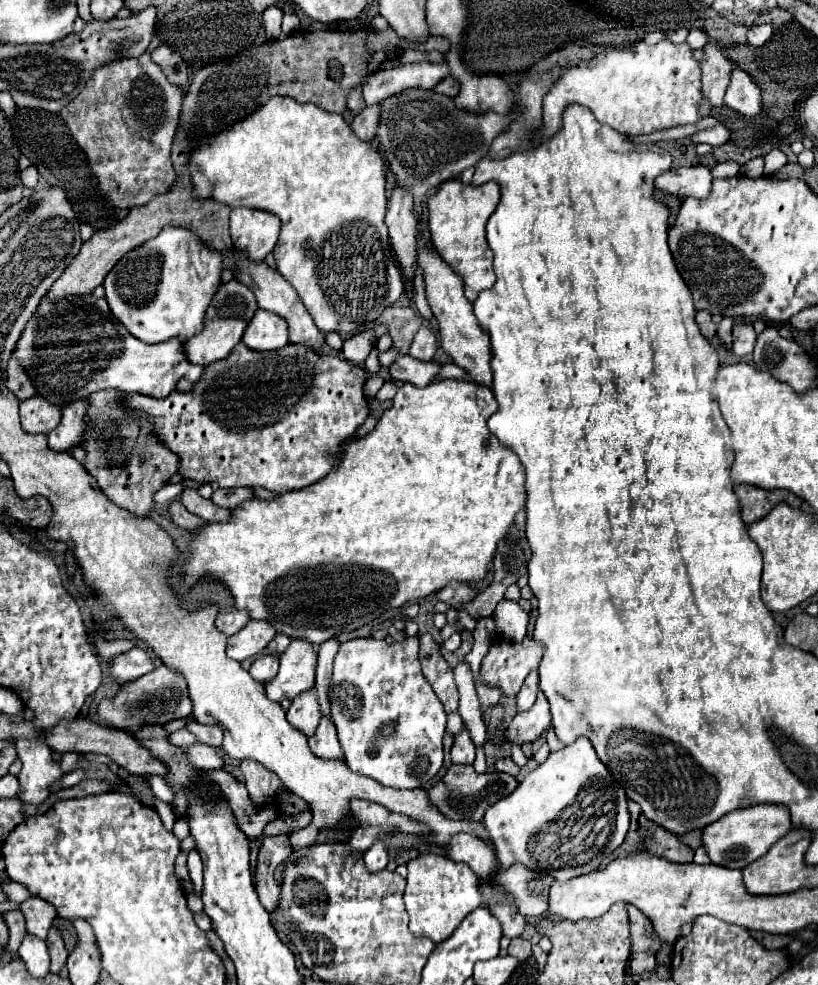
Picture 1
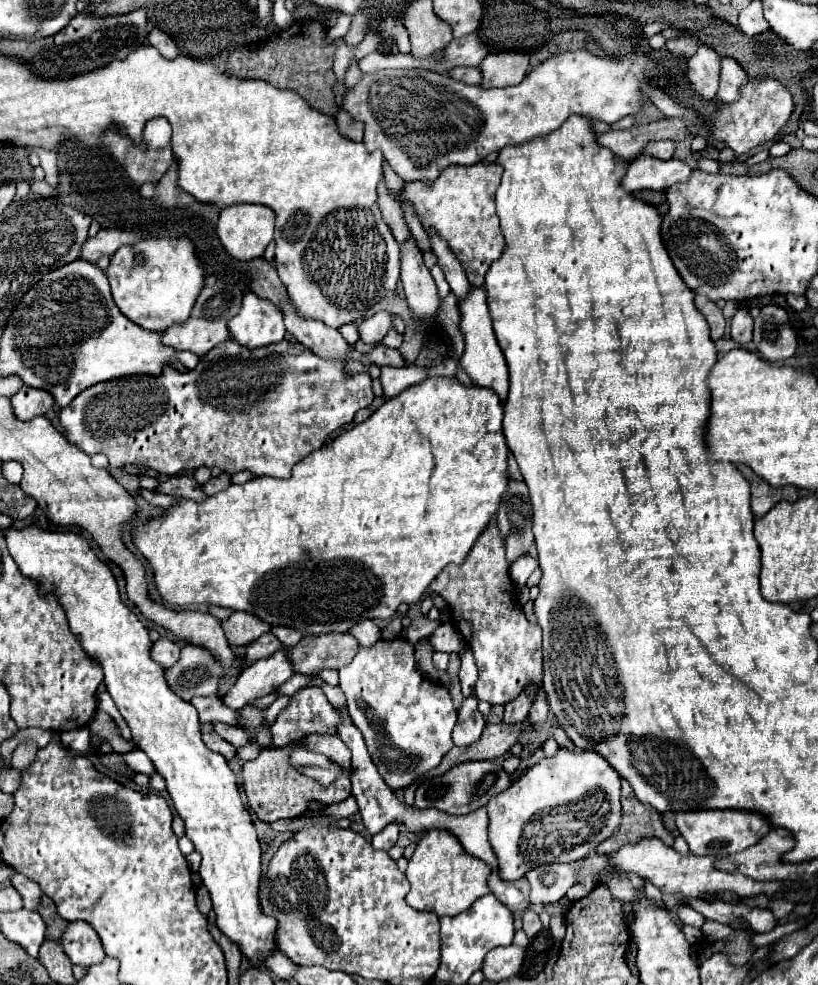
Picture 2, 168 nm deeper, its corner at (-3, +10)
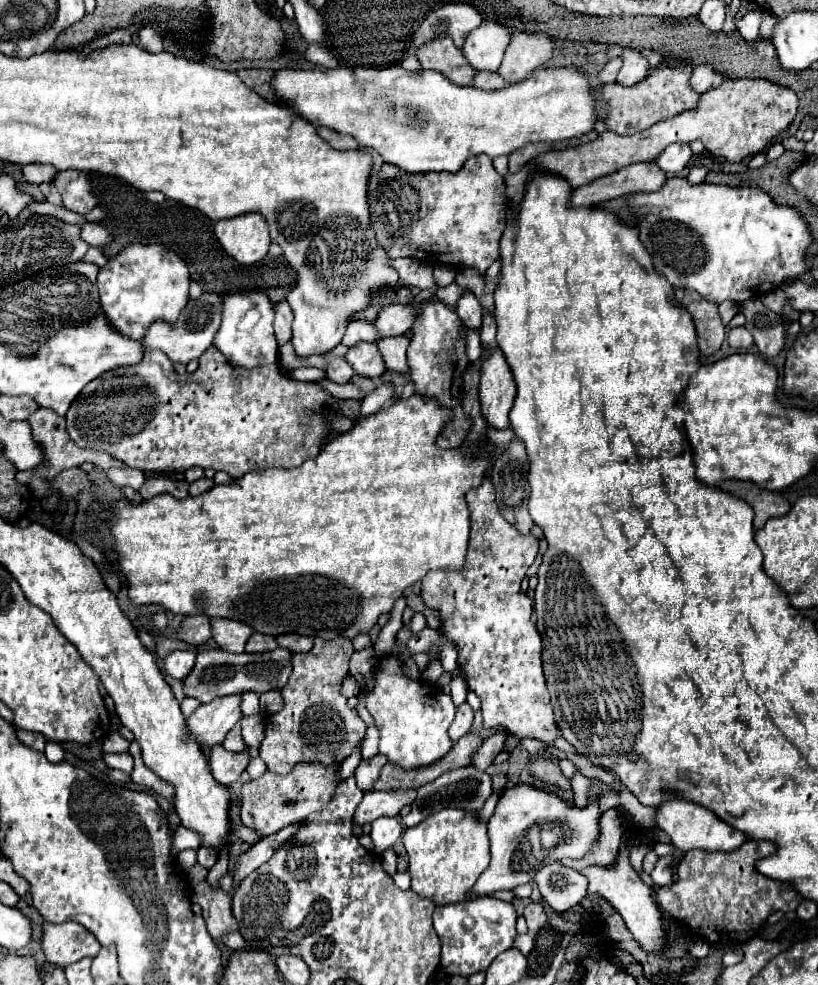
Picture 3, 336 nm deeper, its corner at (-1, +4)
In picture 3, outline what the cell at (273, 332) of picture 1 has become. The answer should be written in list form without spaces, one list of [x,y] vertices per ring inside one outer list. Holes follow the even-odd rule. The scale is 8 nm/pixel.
[[[261,292],[255,294],[231,294],[225,296],[223,306],[223,322],[213,340],[213,344],[221,350],[221,354],[233,366],[261,366],[277,360],[277,340],[273,334],[273,304]]]

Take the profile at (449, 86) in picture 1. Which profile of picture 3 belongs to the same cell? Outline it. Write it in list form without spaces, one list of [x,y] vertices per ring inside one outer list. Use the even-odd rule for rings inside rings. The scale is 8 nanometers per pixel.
[[[477,72],[473,78],[473,86],[481,88],[481,90],[497,90],[497,88],[505,88],[509,82],[505,82],[499,74],[495,72]]]

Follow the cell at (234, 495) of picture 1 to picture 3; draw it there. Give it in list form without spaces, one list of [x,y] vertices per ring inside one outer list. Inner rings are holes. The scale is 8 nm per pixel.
[[[201,478],[201,480],[197,480],[197,482],[193,482],[193,484],[191,484],[189,494],[191,494],[191,496],[199,496],[199,494],[209,492],[213,486],[215,486],[215,482],[213,482],[213,480],[209,480],[209,478]]]

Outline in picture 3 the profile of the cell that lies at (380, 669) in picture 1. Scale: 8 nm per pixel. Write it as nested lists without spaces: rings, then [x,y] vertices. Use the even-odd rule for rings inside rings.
[[[395,656],[379,658],[373,670],[373,688],[365,692],[363,704],[373,716],[373,726],[379,730],[379,754],[383,754],[389,764],[411,770],[429,766],[449,752],[453,742],[447,730],[455,718],[455,704],[449,694],[439,692],[431,684],[407,678],[401,666],[401,660]]]

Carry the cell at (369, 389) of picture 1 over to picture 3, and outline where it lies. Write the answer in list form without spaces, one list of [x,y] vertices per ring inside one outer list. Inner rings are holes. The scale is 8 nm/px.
[[[297,368],[289,372],[291,378],[295,380],[307,380],[307,382],[317,382],[317,380],[327,380],[325,372],[319,368]]]

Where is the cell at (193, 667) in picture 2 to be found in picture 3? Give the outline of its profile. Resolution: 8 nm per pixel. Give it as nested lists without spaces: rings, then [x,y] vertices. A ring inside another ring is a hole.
[[[277,648],[269,654],[231,654],[225,650],[201,650],[197,654],[195,666],[181,682],[185,696],[197,698],[199,702],[207,704],[219,696],[229,694],[243,694],[243,692],[267,692],[267,690],[281,690],[291,674],[291,652],[285,648]]]

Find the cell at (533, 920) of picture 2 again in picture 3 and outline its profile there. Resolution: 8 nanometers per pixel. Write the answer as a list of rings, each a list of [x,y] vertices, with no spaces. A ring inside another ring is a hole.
[[[529,902],[529,904],[525,906],[523,916],[525,916],[525,920],[527,920],[527,926],[529,926],[529,932],[531,932],[531,934],[537,934],[537,932],[545,926],[545,920],[547,920],[543,906],[541,906],[541,904],[535,904],[535,902]]]

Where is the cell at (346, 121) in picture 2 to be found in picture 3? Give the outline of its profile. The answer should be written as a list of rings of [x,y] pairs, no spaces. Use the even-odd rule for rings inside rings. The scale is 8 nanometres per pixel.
[[[319,126],[317,132],[319,132],[319,136],[321,136],[323,140],[327,140],[327,142],[329,142],[333,148],[337,148],[337,150],[357,150],[357,148],[359,148],[359,144],[357,144],[357,142],[353,140],[353,136],[349,136],[349,134],[335,132],[335,130],[327,128],[327,126]]]

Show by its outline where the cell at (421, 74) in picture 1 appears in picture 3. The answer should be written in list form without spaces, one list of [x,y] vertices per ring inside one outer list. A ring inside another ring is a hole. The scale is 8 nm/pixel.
[[[483,22],[477,30],[473,30],[461,52],[465,54],[465,60],[479,72],[479,70],[489,70],[497,72],[503,52],[509,44],[509,30],[503,28],[497,22]]]

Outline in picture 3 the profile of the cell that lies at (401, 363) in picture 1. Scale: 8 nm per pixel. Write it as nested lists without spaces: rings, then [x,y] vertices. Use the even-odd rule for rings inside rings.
[[[357,342],[355,346],[349,348],[345,358],[353,366],[355,374],[359,374],[359,376],[379,378],[387,370],[385,362],[383,362],[383,356],[381,356],[375,342]]]

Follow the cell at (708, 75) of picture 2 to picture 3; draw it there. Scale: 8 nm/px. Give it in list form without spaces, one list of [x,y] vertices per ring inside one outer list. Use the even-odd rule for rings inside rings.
[[[691,64],[677,66],[677,68],[655,68],[643,82],[625,88],[621,84],[605,84],[603,94],[609,102],[609,118],[605,120],[607,128],[617,134],[635,134],[645,128],[651,128],[659,120],[673,118],[685,110],[691,110],[699,102],[699,94],[689,86],[689,76],[693,72]]]

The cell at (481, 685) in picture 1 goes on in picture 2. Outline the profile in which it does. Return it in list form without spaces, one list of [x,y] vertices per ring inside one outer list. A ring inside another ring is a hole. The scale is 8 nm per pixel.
[[[469,696],[463,700],[459,708],[459,720],[453,728],[453,742],[455,746],[469,746],[475,744],[485,728],[485,718],[477,710],[477,698]]]

